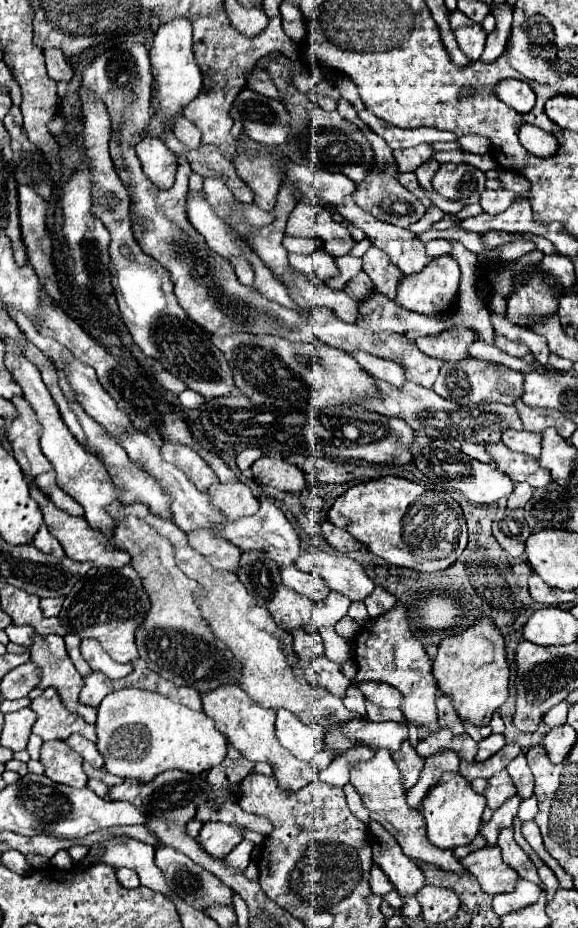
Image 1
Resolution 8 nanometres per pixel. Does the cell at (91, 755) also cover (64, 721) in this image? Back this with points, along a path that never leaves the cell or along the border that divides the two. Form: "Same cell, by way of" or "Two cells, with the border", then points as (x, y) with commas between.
Two cells, with the border (65, 741), (66, 739), (68, 739), (68, 737), (70, 737), (70, 735), (80, 734), (82, 735), (82, 737), (85, 737), (86, 739), (95, 742)

